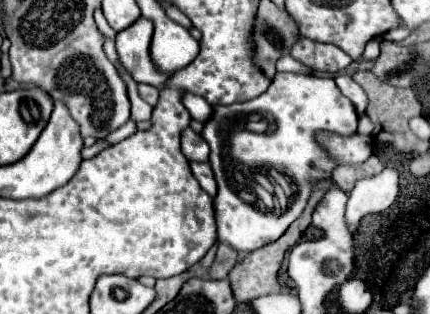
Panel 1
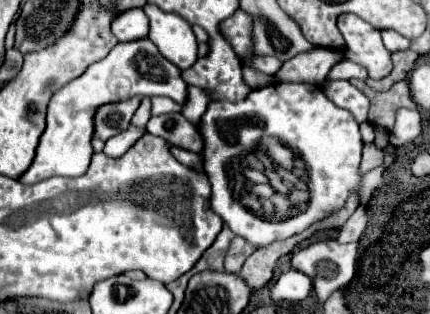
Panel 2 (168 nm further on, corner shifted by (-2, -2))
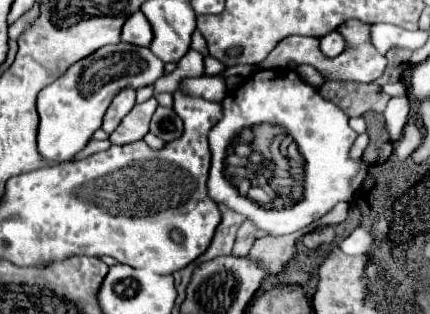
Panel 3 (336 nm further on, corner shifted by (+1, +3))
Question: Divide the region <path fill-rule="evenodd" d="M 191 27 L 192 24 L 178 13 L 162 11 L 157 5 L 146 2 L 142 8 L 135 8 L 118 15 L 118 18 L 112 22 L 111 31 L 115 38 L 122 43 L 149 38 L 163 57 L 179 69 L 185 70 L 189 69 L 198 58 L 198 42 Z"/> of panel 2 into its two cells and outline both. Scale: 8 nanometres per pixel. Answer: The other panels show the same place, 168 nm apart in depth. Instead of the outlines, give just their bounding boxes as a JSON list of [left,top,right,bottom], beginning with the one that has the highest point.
[[142,2,198,69],[111,8,149,43]]

